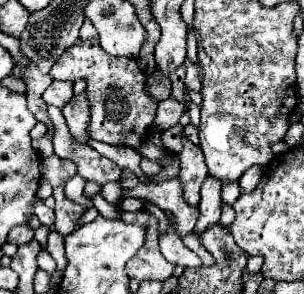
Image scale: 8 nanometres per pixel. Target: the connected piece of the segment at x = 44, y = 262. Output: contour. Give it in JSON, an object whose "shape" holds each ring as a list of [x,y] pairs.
{"shape":[[[41,251],[41,253],[37,255],[37,261],[39,261],[39,269],[43,269],[43,271],[51,277],[53,271],[55,271],[55,261],[53,261],[53,257],[49,255],[49,251]]]}

